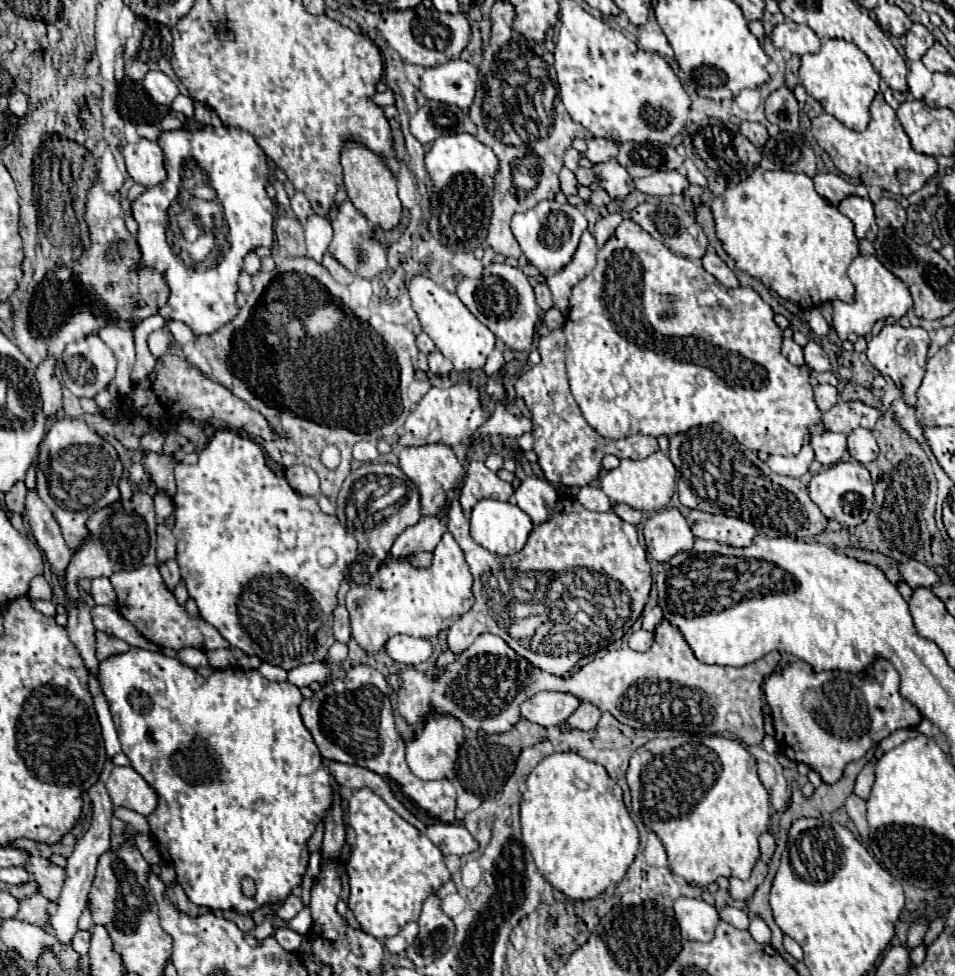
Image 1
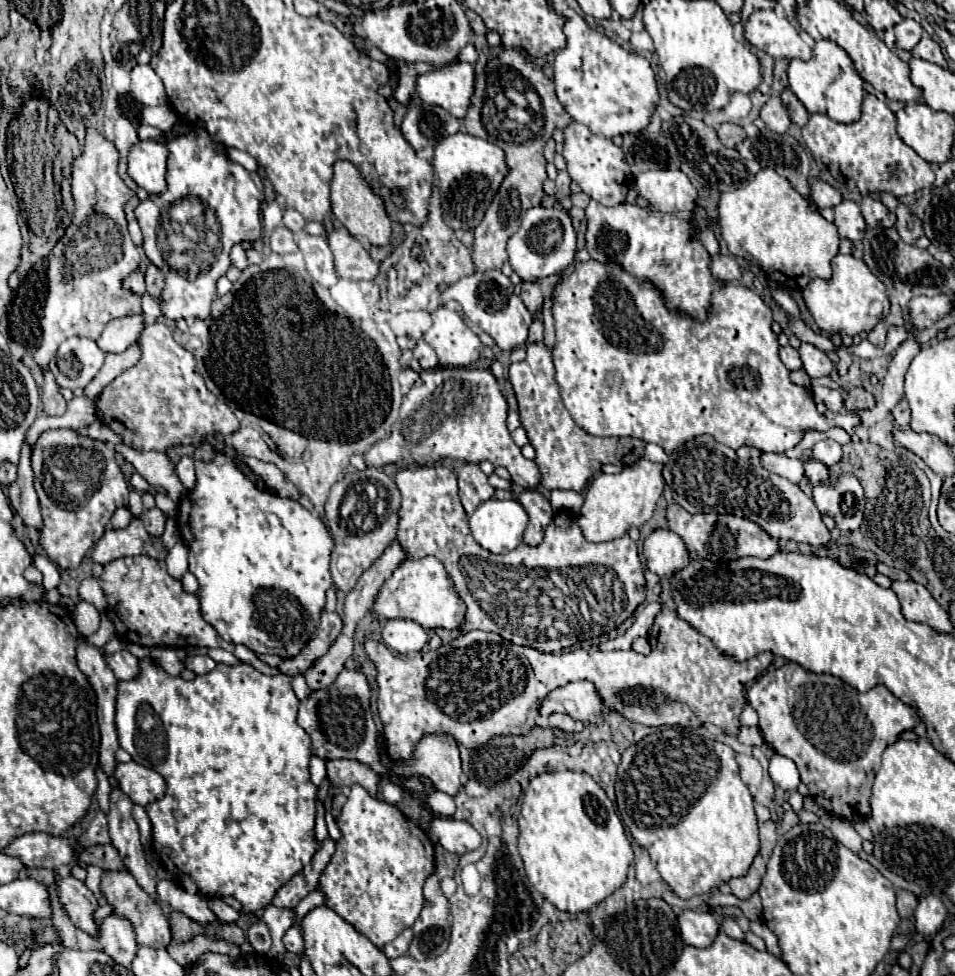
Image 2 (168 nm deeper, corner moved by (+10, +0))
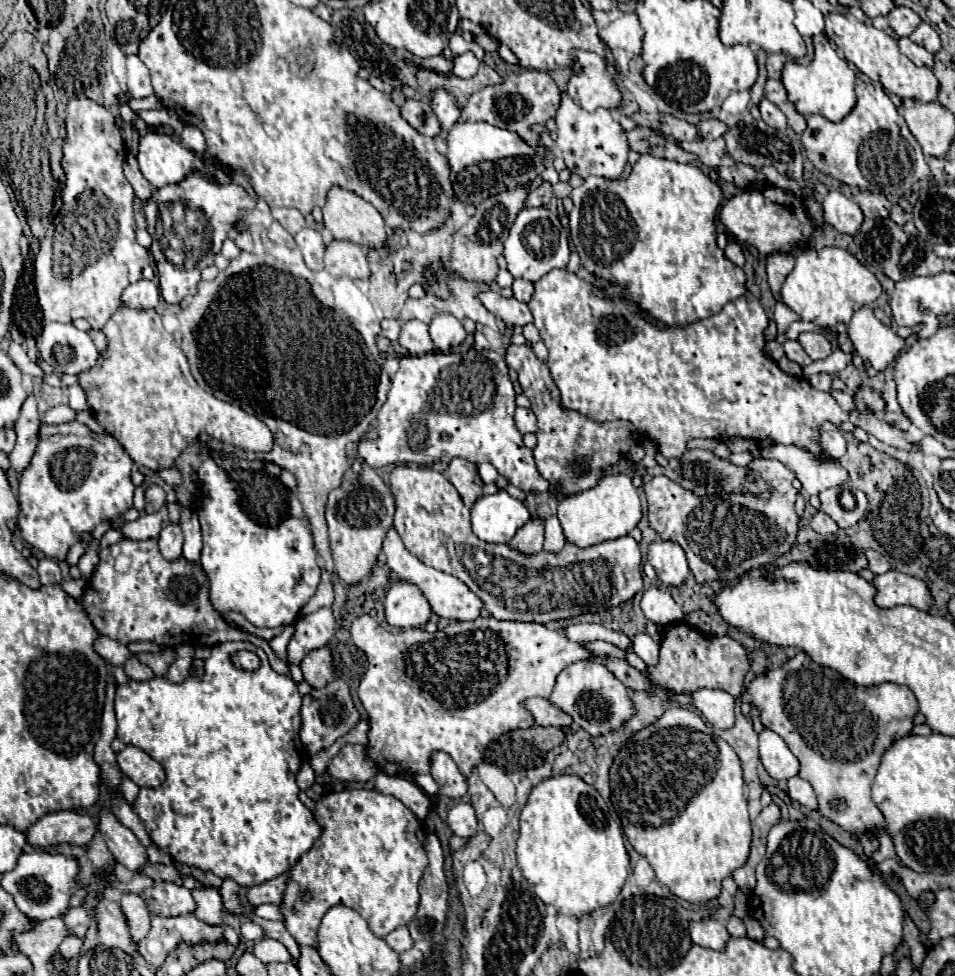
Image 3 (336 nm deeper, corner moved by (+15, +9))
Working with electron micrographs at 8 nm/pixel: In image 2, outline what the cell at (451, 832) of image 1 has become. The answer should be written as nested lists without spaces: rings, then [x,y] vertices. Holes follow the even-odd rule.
[[[435,817],[429,827],[429,839],[437,841],[445,851],[463,855],[481,845],[481,835],[467,823],[451,817]]]

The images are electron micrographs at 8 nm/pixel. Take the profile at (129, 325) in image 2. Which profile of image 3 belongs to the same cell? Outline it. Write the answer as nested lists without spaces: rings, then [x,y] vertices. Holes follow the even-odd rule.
[[[140,280],[122,294],[122,304],[130,308],[156,308],[160,302],[160,284],[156,280]]]

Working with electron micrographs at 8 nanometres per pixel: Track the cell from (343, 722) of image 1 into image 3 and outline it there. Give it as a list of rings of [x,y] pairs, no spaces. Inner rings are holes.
[[[340,678],[330,682],[326,688],[312,690],[312,694],[304,696],[300,716],[302,716],[300,740],[310,756],[318,754],[322,748],[330,748],[340,736],[344,736],[358,722],[358,712],[352,702],[352,696],[348,692],[348,686]]]

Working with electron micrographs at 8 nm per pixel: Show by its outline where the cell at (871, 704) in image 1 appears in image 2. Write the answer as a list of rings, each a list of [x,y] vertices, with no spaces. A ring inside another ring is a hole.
[[[785,663],[757,677],[747,699],[759,713],[765,743],[797,765],[811,797],[831,815],[851,821],[869,815],[871,785],[885,747],[895,743],[901,731],[919,723],[917,711],[899,701],[885,685],[859,693],[833,675],[817,675],[795,663]],[[819,701],[827,711],[819,711]]]

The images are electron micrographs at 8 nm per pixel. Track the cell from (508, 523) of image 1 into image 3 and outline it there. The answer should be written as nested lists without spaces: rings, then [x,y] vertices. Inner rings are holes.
[[[508,492],[482,496],[472,506],[472,530],[484,542],[508,544],[528,518],[526,506]]]

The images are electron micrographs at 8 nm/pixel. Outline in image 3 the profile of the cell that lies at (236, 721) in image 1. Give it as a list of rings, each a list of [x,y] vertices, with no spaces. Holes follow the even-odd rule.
[[[248,641],[224,642],[212,648],[210,658],[204,662],[204,678],[196,678],[190,676],[186,678],[182,684],[172,684],[166,678],[152,678],[148,682],[136,682],[130,680],[124,686],[116,688],[116,700],[114,700],[114,708],[116,708],[116,720],[118,720],[118,740],[122,740],[124,744],[136,746],[140,750],[144,750],[146,754],[150,754],[154,760],[158,760],[164,770],[166,770],[166,782],[158,788],[140,788],[132,810],[138,814],[138,818],[142,820],[148,836],[152,838],[152,842],[166,854],[170,854],[176,862],[180,864],[188,864],[188,866],[196,866],[200,870],[210,870],[220,878],[232,878],[236,880],[240,886],[248,888],[248,886],[256,886],[262,884],[266,880],[272,880],[280,874],[284,874],[290,866],[294,866],[304,852],[308,852],[314,844],[314,840],[320,836],[320,826],[316,824],[312,812],[300,802],[298,798],[298,786],[296,786],[296,778],[292,778],[292,766],[296,766],[296,762],[302,762],[302,754],[300,754],[300,744],[298,744],[298,732],[300,732],[300,704],[302,704],[302,696],[298,692],[298,686],[294,684],[292,678],[288,676],[280,676],[276,674],[270,664],[268,658],[264,654],[262,648],[254,646]],[[238,650],[249,650],[256,652],[262,660],[262,666],[256,672],[242,672],[238,668],[234,668],[234,664],[230,662],[232,652]]]

